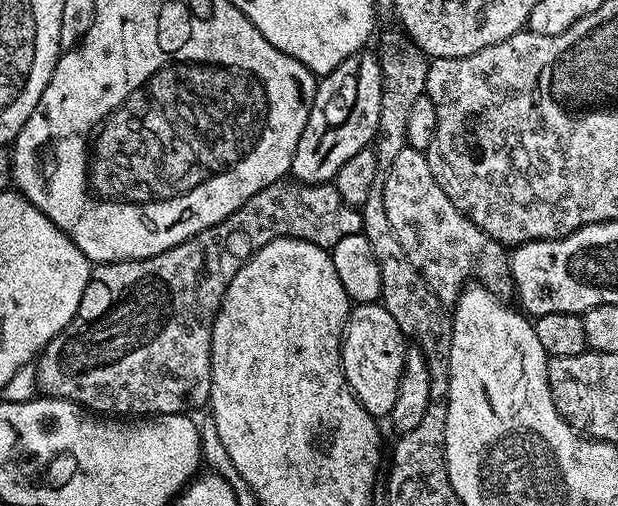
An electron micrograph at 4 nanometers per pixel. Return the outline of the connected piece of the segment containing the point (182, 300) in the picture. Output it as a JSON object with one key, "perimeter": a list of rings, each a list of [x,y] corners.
{"perimeter":[[[280,181],[261,189],[241,209],[229,213],[225,221],[217,221],[209,229],[181,241],[181,245],[173,245],[173,249],[165,249],[165,253],[157,253],[153,257],[144,259],[126,259],[116,263],[100,263],[91,272],[91,279],[85,285],[83,300],[79,306],[79,312],[47,342],[34,364],[35,386],[44,396],[52,399],[68,399],[80,407],[86,407],[92,413],[102,413],[107,417],[154,417],[157,415],[177,415],[186,412],[187,407],[206,408],[211,402],[211,338],[213,337],[213,325],[219,312],[219,306],[223,304],[225,293],[237,277],[239,270],[248,263],[252,255],[257,254],[265,245],[269,245],[278,239],[300,239],[306,243],[312,243],[324,249],[330,249],[342,241],[344,237],[353,237],[360,234],[363,229],[363,212],[360,208],[350,207],[345,201],[341,201],[341,195],[337,193],[334,182],[329,183],[301,183],[298,181]]]}

